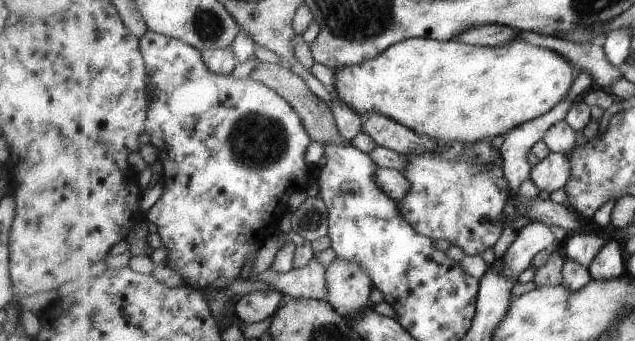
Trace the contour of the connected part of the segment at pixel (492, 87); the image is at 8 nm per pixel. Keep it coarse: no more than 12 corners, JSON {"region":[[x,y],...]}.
{"region":[[409,38],[334,94],[422,136],[477,143],[544,116],[562,53]]}

